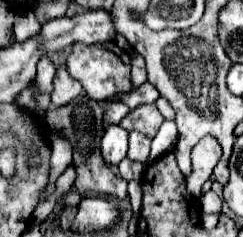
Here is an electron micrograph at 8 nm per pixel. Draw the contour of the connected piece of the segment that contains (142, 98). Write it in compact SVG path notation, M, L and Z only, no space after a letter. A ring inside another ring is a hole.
M146 82L146 84L142 84L138 90L134 90L134 92L126 92L126 94L122 94L122 96L118 96L116 98L116 102L124 102L124 104L128 104L130 108L136 108L141 104L150 104L155 103L158 100L158 90L150 84L150 82Z

